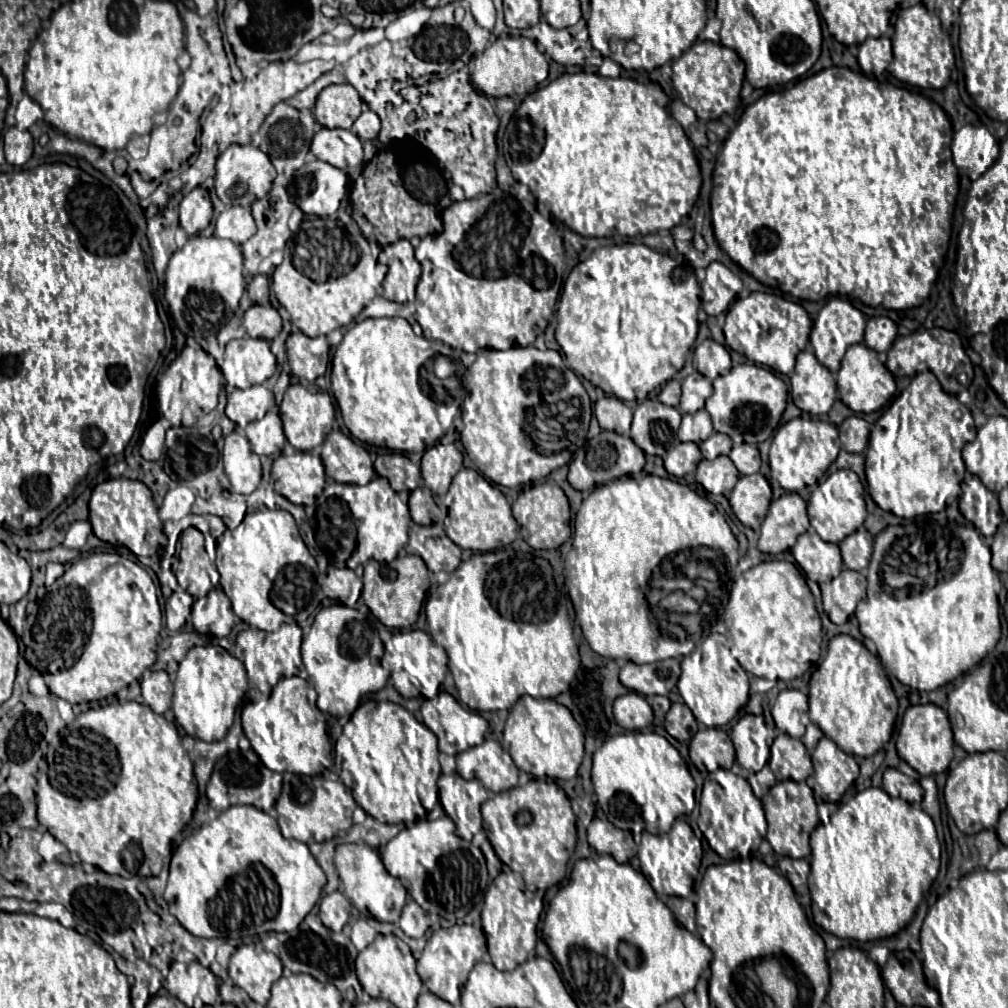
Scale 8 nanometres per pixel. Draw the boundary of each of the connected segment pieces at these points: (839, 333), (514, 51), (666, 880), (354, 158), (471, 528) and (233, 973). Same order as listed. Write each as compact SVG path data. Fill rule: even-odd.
M832 299L828 301L816 321L814 321L814 327L812 327L812 333L810 333L810 345L814 349L814 355L816 359L830 369L832 375L838 373L840 369L840 361L846 353L846 349L854 343L860 343L862 341L862 335L864 335L864 327L866 327L866 321L864 321L864 315L846 299Z
M498 37L490 43L484 53L474 59L472 85L488 97L526 97L538 83L548 77L548 61L536 49L534 41L526 37Z
M678 819L668 833L652 835L642 833L642 843L638 849L640 871L656 891L656 895L676 895L690 897L694 890L694 882L699 876L699 867L703 857L701 841L692 833L690 825Z
M322 127L310 145L310 151L320 159L338 169L356 167L362 163L362 143L346 129L326 129Z
M460 469L452 479L446 499L450 499L446 531L462 549L494 551L496 547L508 545L518 537L518 523L510 513L510 503L506 501L504 493L494 483L486 481L478 471Z
M250 943L236 949L230 957L228 973L234 985L242 987L256 1003L266 1005L272 983L282 977L282 961L260 945Z

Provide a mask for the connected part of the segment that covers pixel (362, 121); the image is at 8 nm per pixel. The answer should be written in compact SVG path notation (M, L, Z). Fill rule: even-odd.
M364 109L362 115L354 121L352 131L354 131L362 141L366 141L366 139L376 139L376 137L378 137L378 131L380 131L380 119L378 119L378 115L376 115L374 111L370 111L370 109Z

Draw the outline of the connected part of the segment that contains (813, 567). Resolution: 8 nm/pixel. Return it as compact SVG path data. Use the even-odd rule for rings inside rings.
M806 531L792 547L792 555L808 579L828 583L842 571L840 549L834 543L826 543L816 531Z

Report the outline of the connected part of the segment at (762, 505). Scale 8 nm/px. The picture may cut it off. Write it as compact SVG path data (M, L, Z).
M760 473L742 475L730 493L730 505L742 525L758 531L762 519L766 517L770 497L772 489L770 483L764 479L764 475Z

